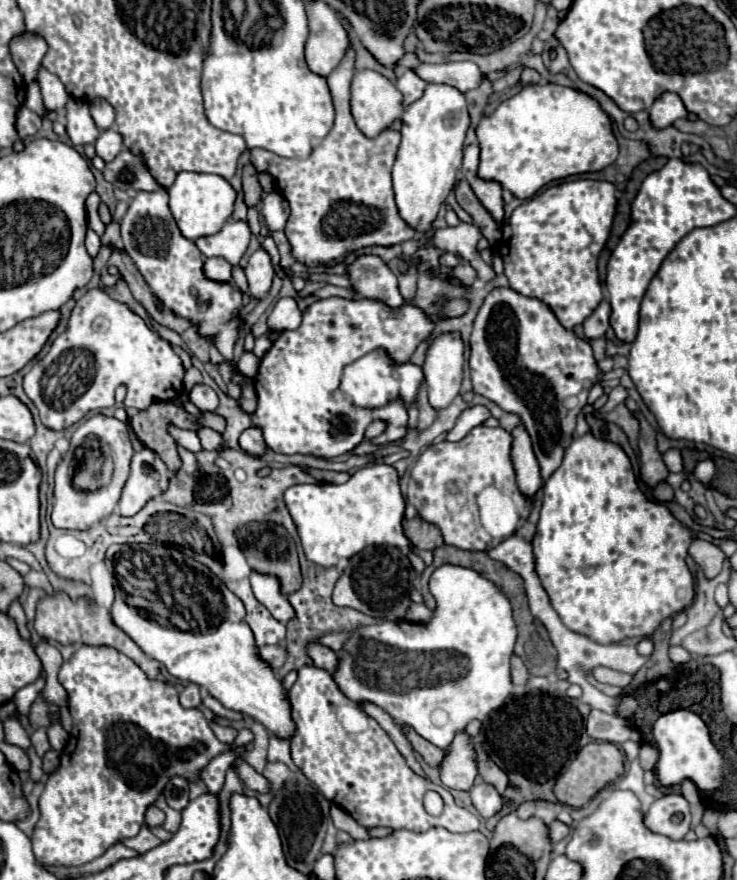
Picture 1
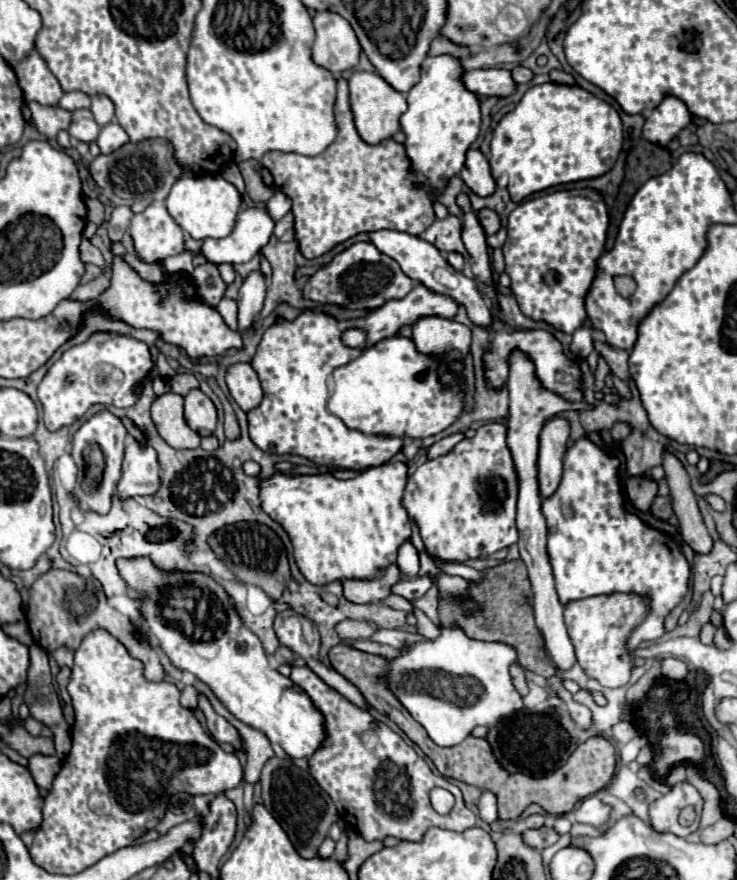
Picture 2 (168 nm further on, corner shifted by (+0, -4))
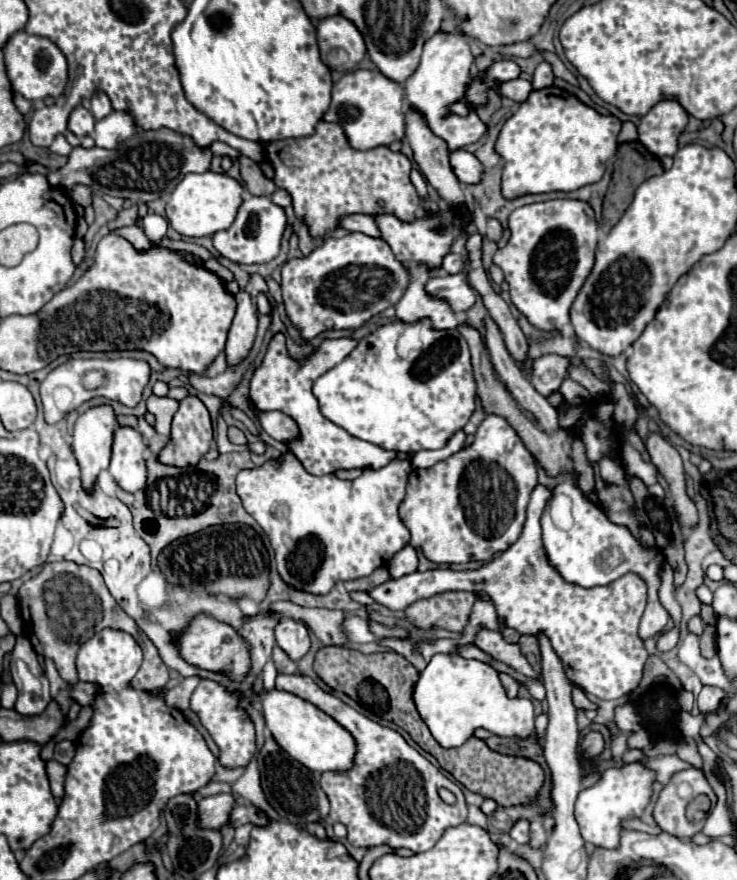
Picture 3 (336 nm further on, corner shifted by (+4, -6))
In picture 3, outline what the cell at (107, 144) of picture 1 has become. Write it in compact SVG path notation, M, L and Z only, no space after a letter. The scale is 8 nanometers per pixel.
M112 111L104 119L96 121L92 137L98 147L110 149L126 141L130 135L134 135L134 131L136 131L136 123L128 111Z

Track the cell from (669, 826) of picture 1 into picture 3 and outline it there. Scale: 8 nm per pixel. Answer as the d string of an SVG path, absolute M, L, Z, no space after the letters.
M696 767L678 771L660 791L660 797L654 805L654 819L658 827L676 837L692 837L694 833L698 833L702 829L702 821L690 823L686 819L686 805L700 793L714 797L704 771Z

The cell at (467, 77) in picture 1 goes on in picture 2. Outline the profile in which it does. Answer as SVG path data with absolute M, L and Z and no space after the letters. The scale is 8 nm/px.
M472 69L462 73L462 83L470 93L506 97L514 93L514 79L506 69Z

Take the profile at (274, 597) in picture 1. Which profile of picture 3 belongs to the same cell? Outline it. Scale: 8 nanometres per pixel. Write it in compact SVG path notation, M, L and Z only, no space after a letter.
M282 617L278 621L276 641L288 653L288 657L294 659L294 661L302 659L310 649L308 627L302 621L294 621L294 619L288 619L288 617Z

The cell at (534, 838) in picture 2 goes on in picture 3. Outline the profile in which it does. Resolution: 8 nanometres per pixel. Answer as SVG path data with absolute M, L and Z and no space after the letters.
M526 819L516 821L514 827L510 829L510 837L518 843L528 843L528 825L530 825L530 821L526 821Z

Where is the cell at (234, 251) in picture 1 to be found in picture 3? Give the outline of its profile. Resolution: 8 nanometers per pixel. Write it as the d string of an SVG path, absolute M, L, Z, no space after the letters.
M260 195L260 197L246 197L238 209L238 215L234 223L226 231L218 231L214 235L214 247L220 255L230 259L232 263L244 263L244 265L254 265L254 263L268 263L280 253L280 243L282 235L286 229L286 213L282 207L272 203L270 197Z

